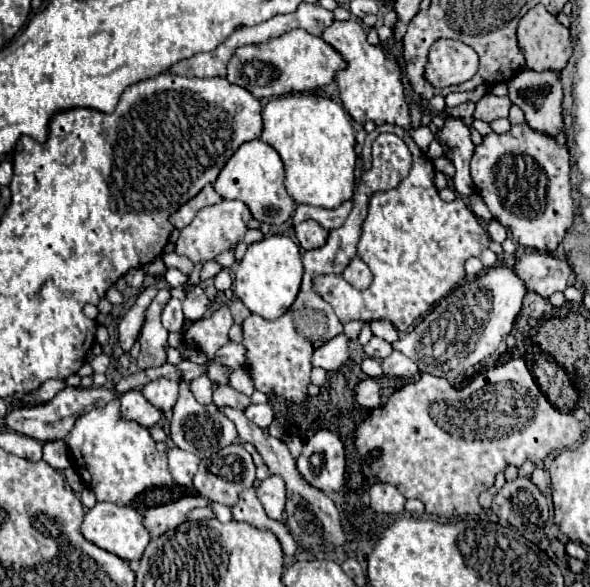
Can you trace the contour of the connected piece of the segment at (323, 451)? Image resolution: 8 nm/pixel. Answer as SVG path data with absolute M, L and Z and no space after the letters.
M318 431L306 443L296 461L300 475L316 489L334 493L346 485L344 445L332 431Z

